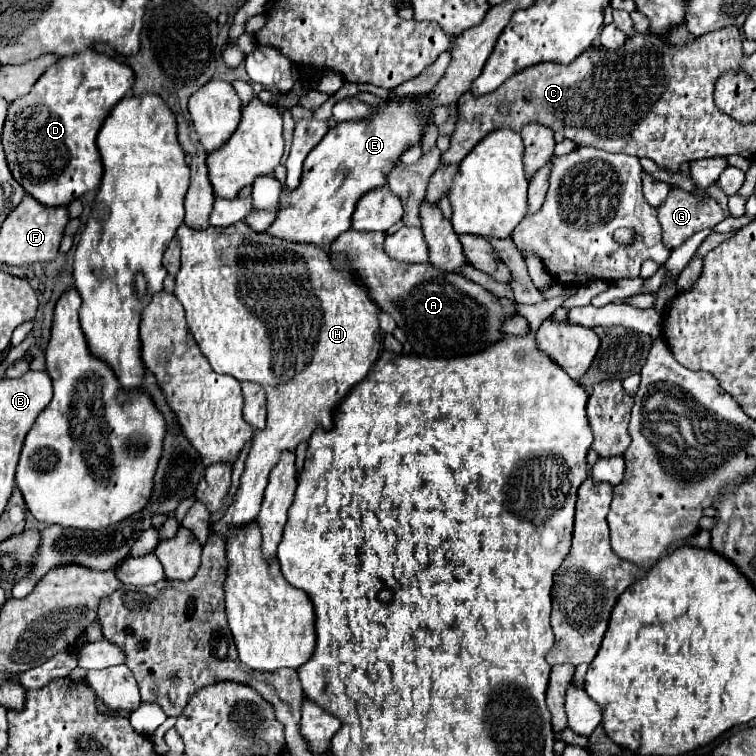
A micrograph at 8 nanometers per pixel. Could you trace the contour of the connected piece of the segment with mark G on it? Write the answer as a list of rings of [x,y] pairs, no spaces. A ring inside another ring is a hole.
[[[681,189],[671,191],[667,201],[657,207],[663,229],[663,243],[667,249],[679,247],[683,241],[703,229],[711,229],[725,219],[717,201],[699,201]]]

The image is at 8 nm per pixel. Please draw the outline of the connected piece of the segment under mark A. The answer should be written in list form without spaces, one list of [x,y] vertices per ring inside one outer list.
[[[349,229],[331,245],[331,255],[337,265],[343,265],[347,259],[355,267],[371,299],[397,321],[415,353],[423,357],[465,357],[503,339],[501,325],[517,315],[513,299],[497,297],[471,279],[439,271],[429,263],[395,261],[383,251],[383,239],[385,233],[381,231]]]

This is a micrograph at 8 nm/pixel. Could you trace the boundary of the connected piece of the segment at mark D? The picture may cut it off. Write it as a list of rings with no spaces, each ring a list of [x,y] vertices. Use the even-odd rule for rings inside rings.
[[[85,49],[81,53],[61,57],[55,65],[51,65],[43,77],[33,85],[31,93],[23,99],[11,103],[3,133],[3,145],[7,153],[7,165],[13,177],[23,185],[23,189],[33,195],[39,203],[47,207],[67,205],[87,191],[93,191],[101,183],[103,165],[97,149],[97,133],[109,115],[109,111],[131,91],[135,83],[133,69],[125,63],[119,63],[95,49]]]

